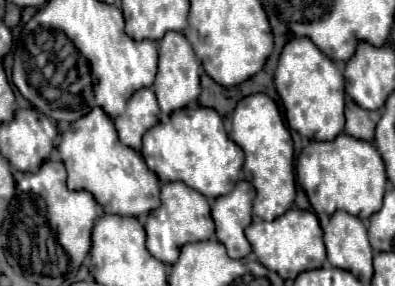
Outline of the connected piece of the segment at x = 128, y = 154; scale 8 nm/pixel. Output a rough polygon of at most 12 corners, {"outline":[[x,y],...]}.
{"outline":[[100,107],[70,123],[58,153],[68,189],[104,213],[160,207],[158,177]]}

